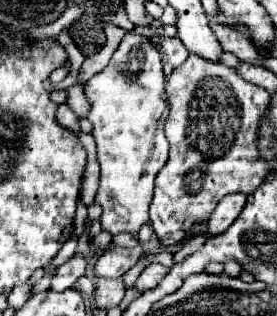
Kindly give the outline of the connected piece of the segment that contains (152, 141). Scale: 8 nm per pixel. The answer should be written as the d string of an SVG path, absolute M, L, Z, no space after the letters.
M127 33L119 43L117 51L113 53L109 65L97 75L93 75L83 87L85 87L85 97L91 103L91 111L87 113L87 119L93 125L91 135L97 141L97 161L101 165L101 183L95 195L95 203L99 203L103 209L99 217L101 229L111 235L119 235L119 233L135 235L139 233L141 225L149 221L149 203L153 199L155 177L159 169L165 165L167 151L169 151L169 143L163 133L163 121L169 111L169 101L165 93L161 55L151 43L151 39L143 35Z

